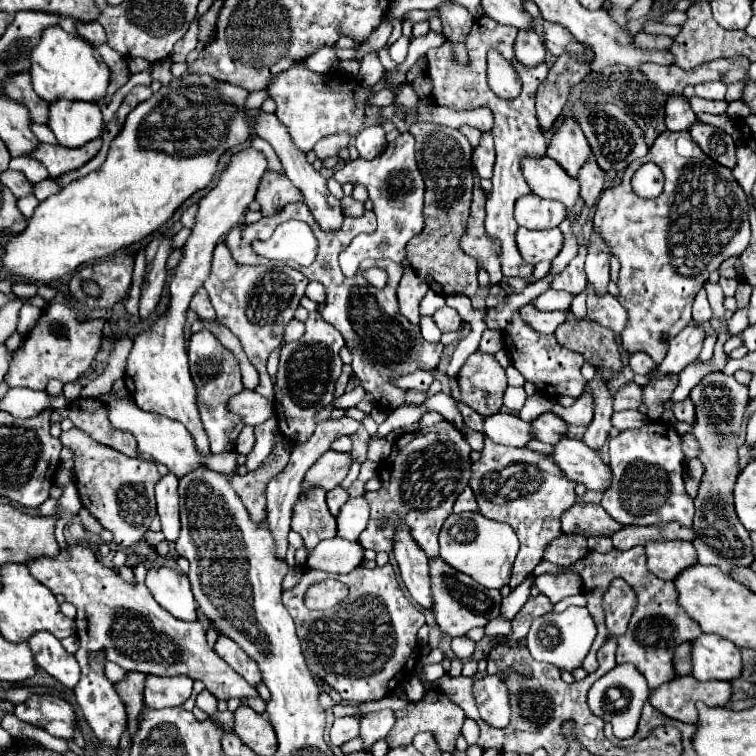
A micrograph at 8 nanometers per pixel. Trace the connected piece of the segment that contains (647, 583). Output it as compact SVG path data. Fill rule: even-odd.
M639 544L631 550L611 550L607 554L589 552L583 560L579 560L571 570L577 570L583 578L583 596L587 598L587 610L595 620L603 620L603 606L601 598L607 592L611 580L623 578L631 588L637 592L637 608L629 620L629 628L623 636L617 638L617 664L631 662L649 684L649 690L659 688L665 682L671 682L677 678L673 670L673 654L675 648L687 640L695 640L701 634L701 628L697 622L693 622L687 612L677 602L677 588L673 582L659 580L655 574L647 570L647 558L645 558L645 546Z

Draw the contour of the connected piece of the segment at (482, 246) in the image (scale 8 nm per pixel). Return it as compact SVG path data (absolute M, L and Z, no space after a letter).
M477 178L477 186L473 186L471 216L465 226L465 234L461 236L461 250L481 262L481 266L489 274L491 284L499 284L503 278L501 262L499 262L501 244L497 242L497 238L491 238L485 232L483 220L485 220L485 194L483 194L479 178Z

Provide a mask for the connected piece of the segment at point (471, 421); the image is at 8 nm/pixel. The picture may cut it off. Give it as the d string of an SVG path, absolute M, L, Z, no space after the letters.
M457 404L459 406L459 410L461 410L461 414L463 414L463 420L465 420L465 426L467 428L471 428L471 430L475 430L475 432L485 432L483 430L483 418L477 414L477 412L473 412L467 404Z

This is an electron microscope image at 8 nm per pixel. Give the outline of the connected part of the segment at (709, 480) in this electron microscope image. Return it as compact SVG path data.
M709 374L699 386L695 386L689 398L695 404L697 420L693 424L693 436L701 444L701 462L705 464L705 476L695 500L695 540L693 546L699 554L699 564L711 564L729 574L737 566L751 566L753 544L749 542L749 532L741 526L733 508L733 486L737 478L737 432L743 422L747 408L747 386L739 384L735 376Z

